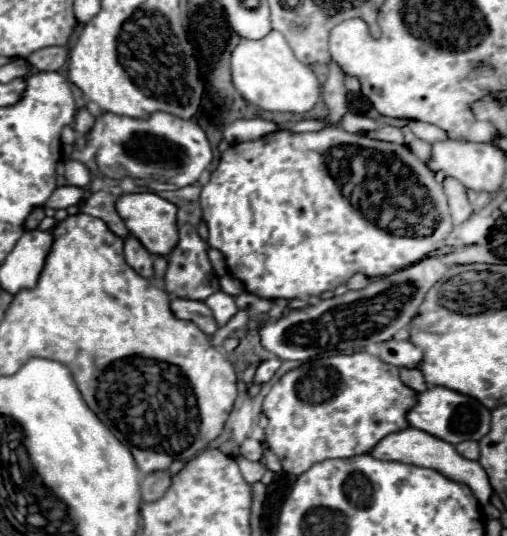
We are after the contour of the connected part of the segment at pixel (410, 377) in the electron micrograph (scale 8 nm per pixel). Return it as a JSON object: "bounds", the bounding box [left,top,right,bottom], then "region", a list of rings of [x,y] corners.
{"bounds":[400,369,427,393],"region":[[[400,369],[400,378],[404,384],[415,390],[417,393],[424,392],[427,389],[424,376],[419,369]]]}

